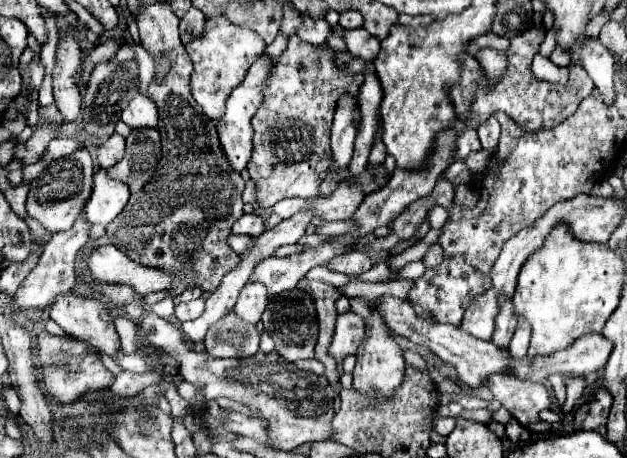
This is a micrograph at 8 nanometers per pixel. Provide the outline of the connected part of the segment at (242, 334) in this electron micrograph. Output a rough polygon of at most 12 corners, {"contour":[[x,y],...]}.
{"contour":[[226,314],[206,334],[214,358],[248,358],[258,352],[256,326]]}

